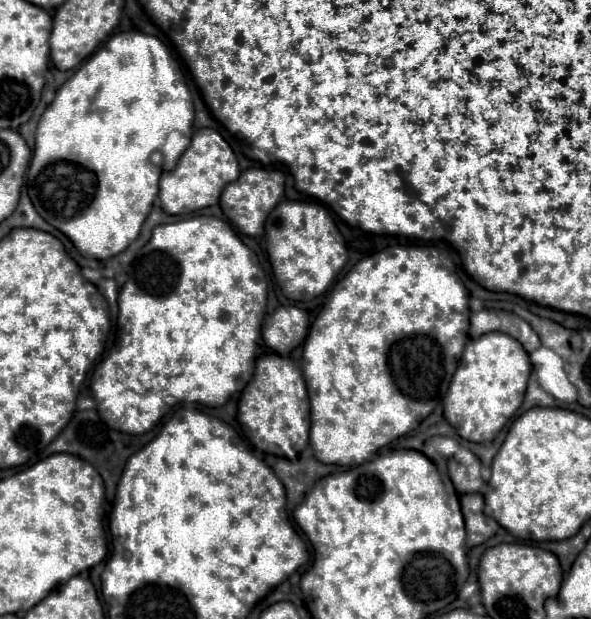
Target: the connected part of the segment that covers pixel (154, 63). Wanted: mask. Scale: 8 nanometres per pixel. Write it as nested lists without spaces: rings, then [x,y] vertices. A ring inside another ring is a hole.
[[[127,31],[127,33],[117,33],[113,37],[109,37],[107,45],[103,45],[99,51],[95,51],[83,65],[81,69],[61,85],[61,89],[57,91],[57,97],[53,99],[53,103],[47,107],[47,111],[43,113],[43,117],[39,119],[37,125],[37,135],[35,135],[35,151],[33,151],[33,159],[29,165],[29,173],[27,173],[27,185],[29,185],[29,197],[37,209],[37,213],[51,223],[55,229],[59,229],[63,235],[67,235],[73,245],[77,247],[77,251],[85,257],[93,257],[93,259],[109,259],[121,251],[125,251],[129,247],[131,241],[135,241],[139,237],[141,225],[147,219],[151,205],[157,197],[157,183],[161,179],[161,175],[165,171],[173,171],[177,159],[183,155],[185,147],[189,147],[191,137],[193,137],[193,101],[191,101],[191,93],[187,89],[185,83],[185,75],[183,69],[179,65],[179,61],[171,55],[171,51],[153,35],[145,35],[139,31]],[[159,151],[163,155],[163,163],[155,165],[151,161],[151,153]]]

